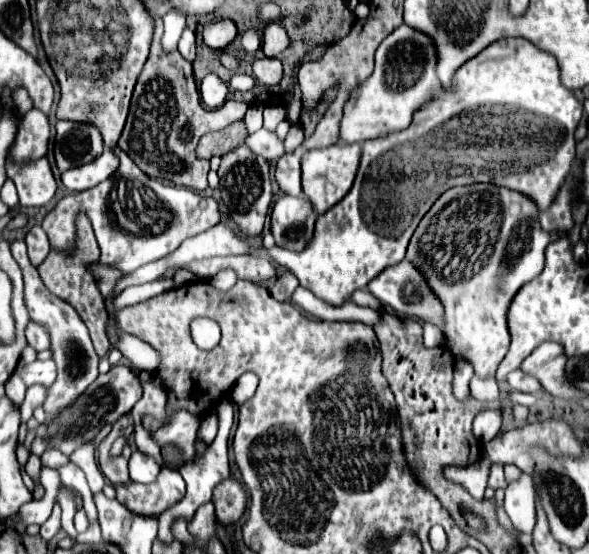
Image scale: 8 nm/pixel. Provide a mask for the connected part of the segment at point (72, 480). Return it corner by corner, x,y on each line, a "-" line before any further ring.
69,462
69,464
61,466
61,468
57,468
57,472
59,472
59,478
61,478
61,484
71,486
73,490
77,490
77,492
83,496
83,508
85,508
87,516
89,516
89,520
95,520
95,518
97,518
97,510
95,510
93,494
91,494
89,486
87,486
85,474
83,474
73,462

